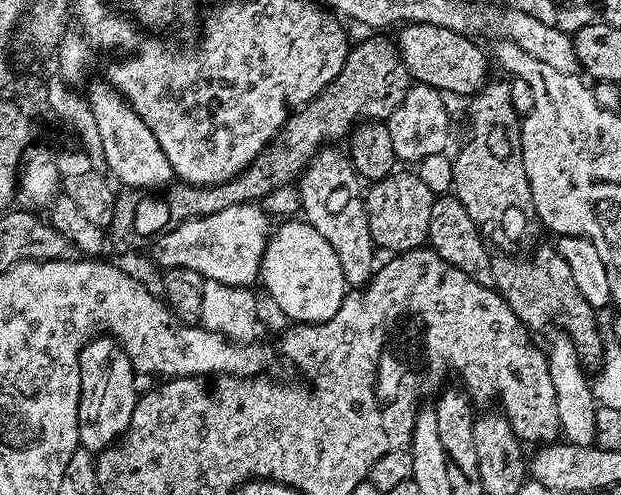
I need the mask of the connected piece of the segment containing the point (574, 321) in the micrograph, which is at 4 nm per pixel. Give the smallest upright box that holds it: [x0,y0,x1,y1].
[490,246,604,365]

